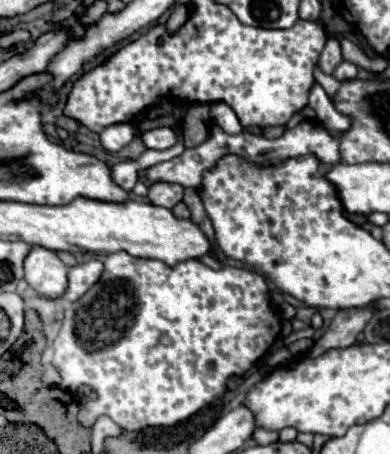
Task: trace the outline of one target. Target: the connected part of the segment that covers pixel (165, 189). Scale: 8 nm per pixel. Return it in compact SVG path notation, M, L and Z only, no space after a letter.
M152 183L148 191L150 203L166 209L172 209L176 203L182 201L182 197L184 197L184 187L174 183Z

